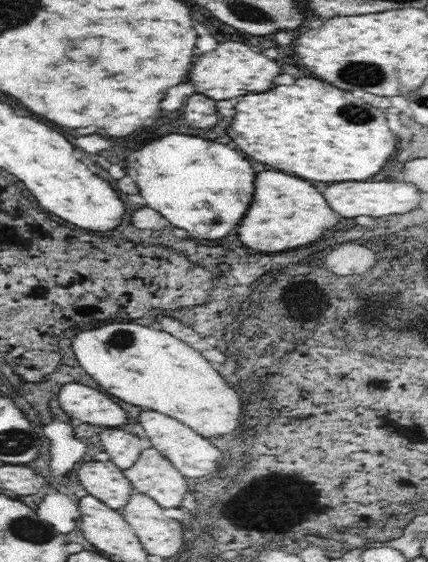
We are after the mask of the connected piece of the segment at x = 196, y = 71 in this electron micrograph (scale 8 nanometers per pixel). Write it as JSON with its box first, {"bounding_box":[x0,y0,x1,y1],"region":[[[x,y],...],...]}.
{"bounding_box":[188,42,280,100],"region":[[[224,42],[214,52],[202,54],[196,64],[192,64],[188,72],[188,80],[196,86],[198,94],[204,94],[212,100],[228,100],[244,94],[258,94],[274,88],[272,80],[280,74],[280,66],[274,60],[268,60],[262,54],[252,52],[246,44],[240,42]]]}

